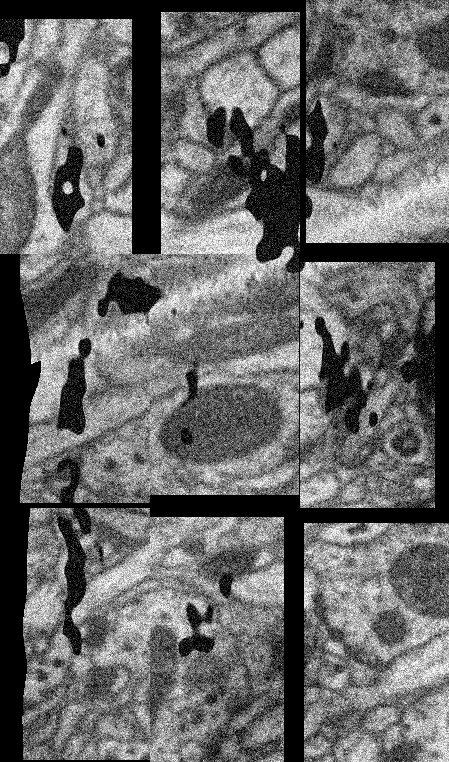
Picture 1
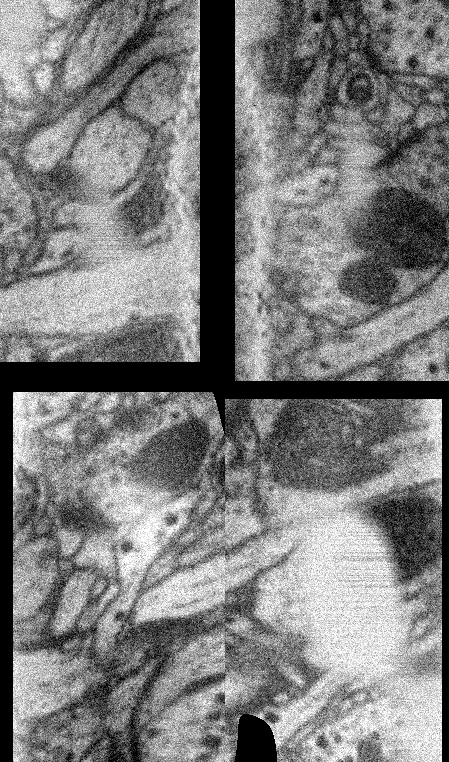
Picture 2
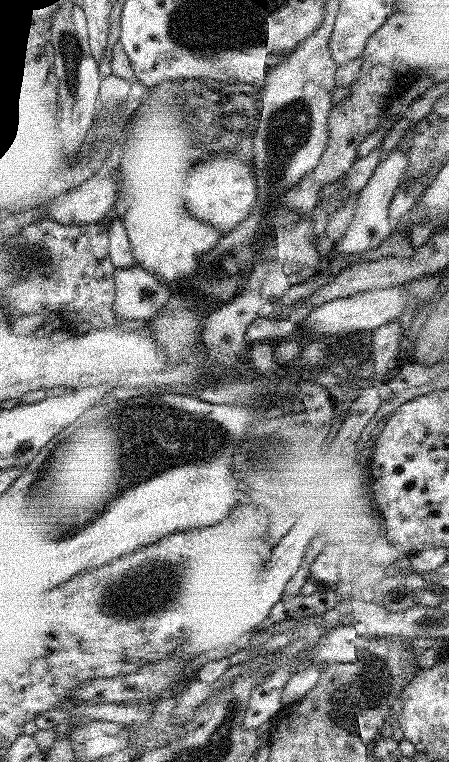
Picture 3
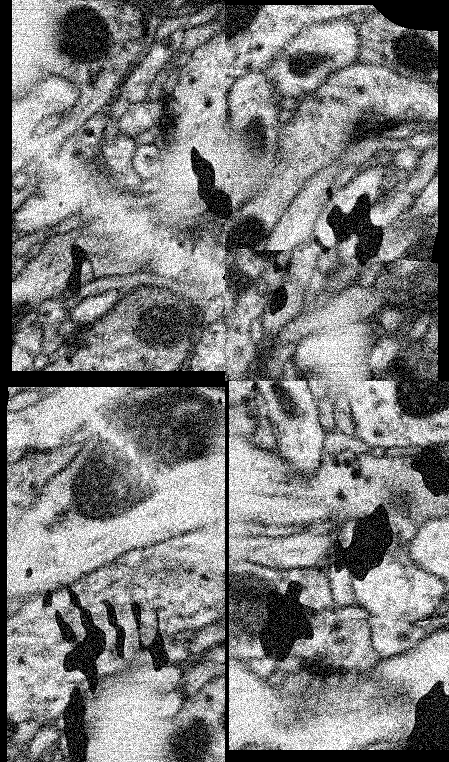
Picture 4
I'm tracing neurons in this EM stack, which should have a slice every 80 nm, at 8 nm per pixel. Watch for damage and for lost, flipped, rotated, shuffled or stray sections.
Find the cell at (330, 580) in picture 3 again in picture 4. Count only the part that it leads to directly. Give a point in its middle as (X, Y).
(120, 155)

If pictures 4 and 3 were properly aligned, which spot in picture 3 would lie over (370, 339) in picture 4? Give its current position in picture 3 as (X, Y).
(379, 315)

